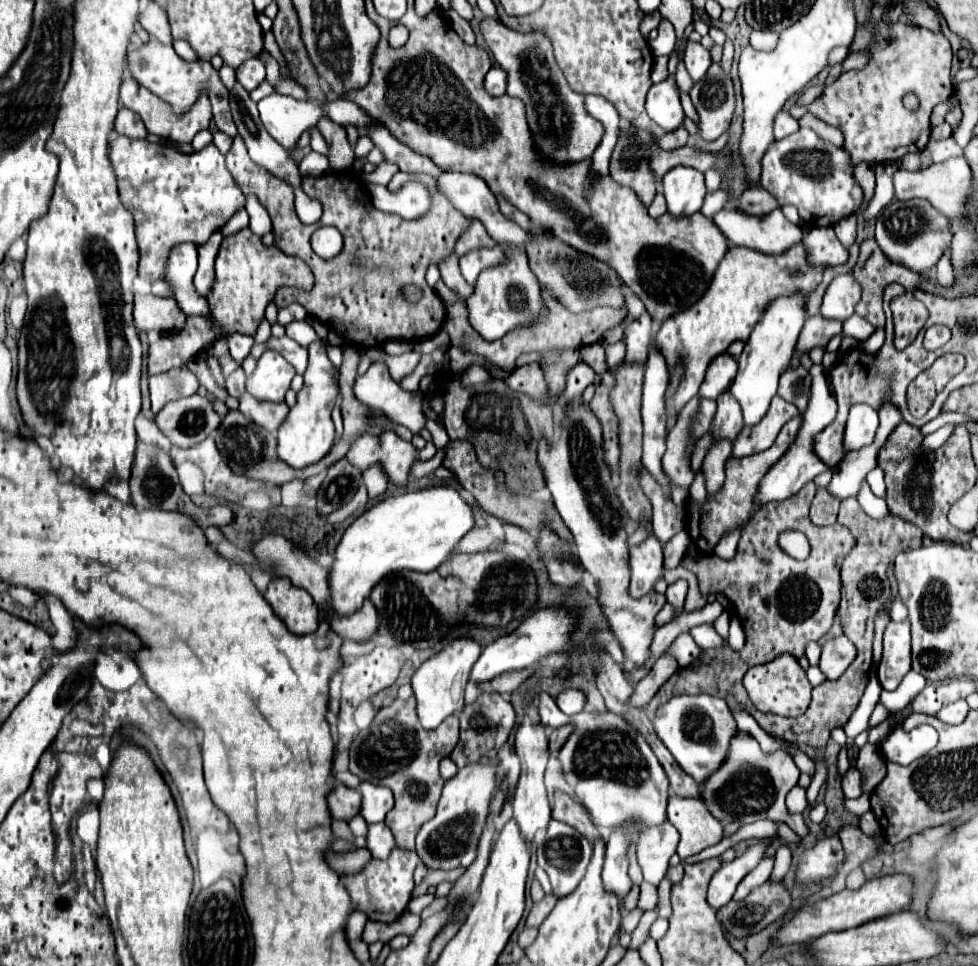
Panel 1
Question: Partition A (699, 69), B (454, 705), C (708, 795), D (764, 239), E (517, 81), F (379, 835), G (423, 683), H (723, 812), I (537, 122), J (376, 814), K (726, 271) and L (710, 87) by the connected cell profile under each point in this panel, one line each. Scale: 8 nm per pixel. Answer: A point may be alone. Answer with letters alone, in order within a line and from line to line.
A
B G
C H
D
E I
F
J
K
L

